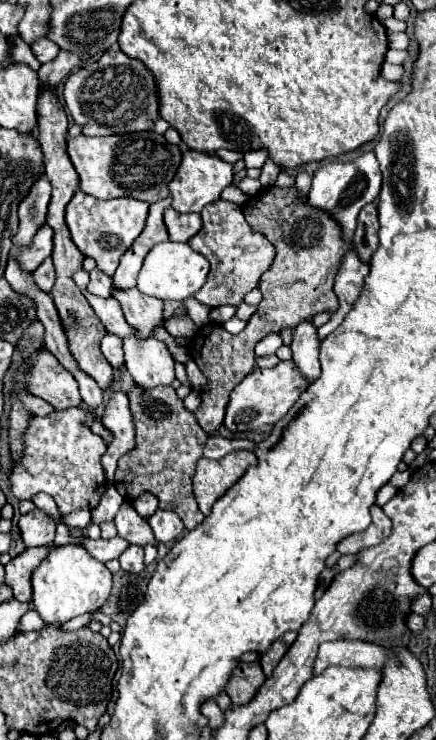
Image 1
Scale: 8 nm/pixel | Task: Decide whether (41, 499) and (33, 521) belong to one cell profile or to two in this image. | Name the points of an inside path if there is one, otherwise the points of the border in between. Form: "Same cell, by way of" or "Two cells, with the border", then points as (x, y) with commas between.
Two cells, with the border (35, 509), (40, 509), (44, 512), (47, 512), (47, 515), (50, 515), (51, 519), (54, 519), (55, 523), (57, 523)

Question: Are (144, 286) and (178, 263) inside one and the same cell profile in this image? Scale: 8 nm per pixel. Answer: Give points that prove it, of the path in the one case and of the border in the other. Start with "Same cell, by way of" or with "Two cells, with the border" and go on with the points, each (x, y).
Same cell, by way of (161, 272)

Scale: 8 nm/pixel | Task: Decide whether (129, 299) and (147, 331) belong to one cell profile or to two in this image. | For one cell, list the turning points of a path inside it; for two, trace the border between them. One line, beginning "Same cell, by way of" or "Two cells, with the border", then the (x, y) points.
Same cell, by way of (136, 314)

